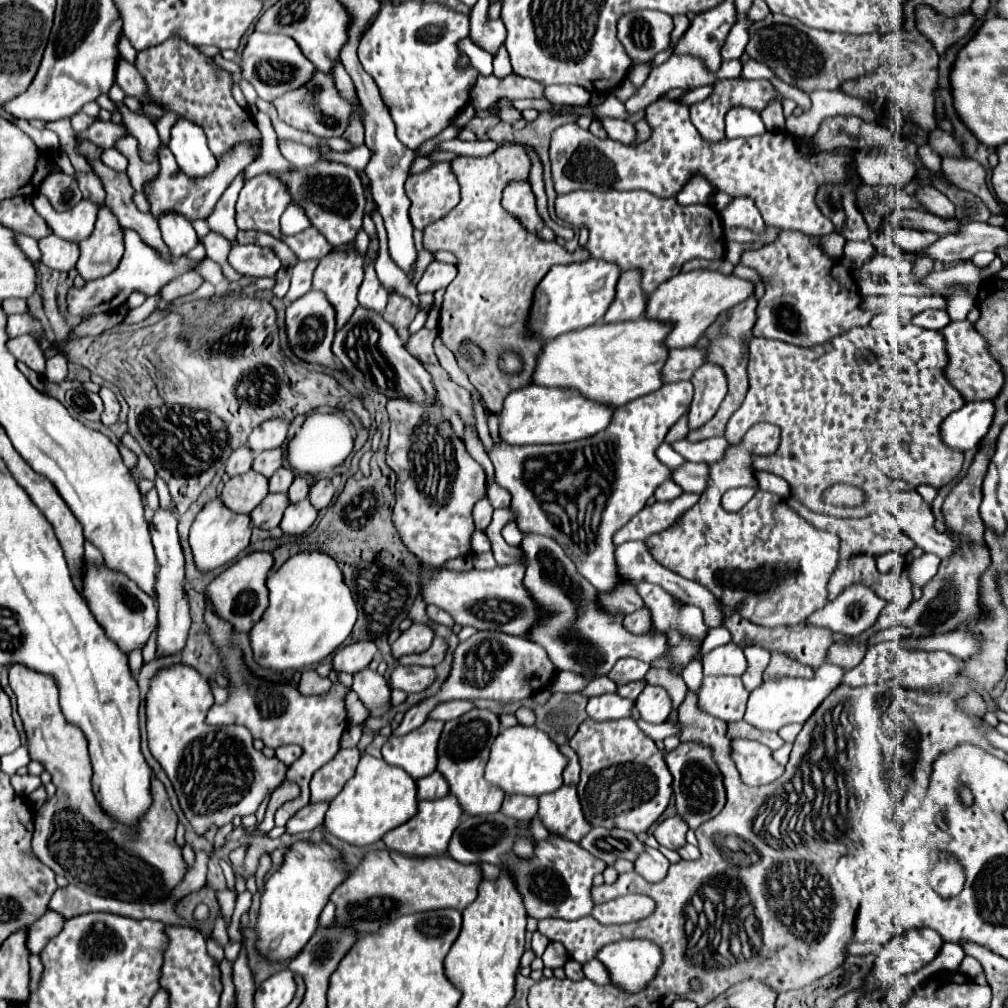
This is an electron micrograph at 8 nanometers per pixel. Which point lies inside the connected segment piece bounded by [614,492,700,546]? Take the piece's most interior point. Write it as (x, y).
(661, 515)

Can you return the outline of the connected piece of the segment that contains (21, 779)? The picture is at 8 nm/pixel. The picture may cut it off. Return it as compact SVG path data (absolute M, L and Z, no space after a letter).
M14 774L10 780L12 780L14 790L16 790L18 794L24 794L24 796L28 796L30 792L34 792L34 790L40 786L40 778L38 778L38 776L30 776L30 774L26 774L26 776Z

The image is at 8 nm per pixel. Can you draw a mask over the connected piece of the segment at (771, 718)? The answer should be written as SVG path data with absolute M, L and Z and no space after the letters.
M824 664L815 672L812 680L806 678L792 678L792 676L782 676L782 678L768 678L756 688L746 704L746 716L744 720L752 724L758 730L780 730L786 724L804 724L810 714L820 706L820 702L834 690L834 686L840 684L844 678L846 670L842 666Z

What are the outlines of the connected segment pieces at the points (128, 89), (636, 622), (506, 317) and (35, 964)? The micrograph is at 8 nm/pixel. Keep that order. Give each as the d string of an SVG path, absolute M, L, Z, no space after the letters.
M118 56L118 66L116 66L116 84L128 94L134 96L138 102L146 102L146 82L136 70L134 64L130 64L124 56Z
M644 606L640 610L636 610L634 614L628 614L624 618L624 628L630 630L632 634L644 634L652 628L652 614L650 614L650 608Z
M504 146L486 158L458 156L456 160L452 160L452 170L456 170L454 174L460 180L462 200L444 218L436 220L424 230L426 250L448 250L458 260L458 276L450 284L448 298L444 298L444 310L440 310L440 336L448 348L456 348L460 340L472 338L486 352L486 362L480 368L476 368L462 356L458 356L458 364L462 370L468 372L474 388L482 392L488 410L492 414L498 414L508 392L530 384L536 356L542 350L542 342L536 338L528 338L522 348L514 348L512 352L516 352L516 356L522 360L522 370L506 374L498 366L502 352L498 352L500 348L494 348L494 336L500 332L502 326L524 322L524 316L532 304L534 288L554 264L588 260L588 254L584 254L584 250L568 254L558 242L538 238L536 234L528 232L518 222L518 218L510 218L510 214L500 206L502 188L506 186L506 182L518 178L528 180L530 158L526 156L522 146Z
M32 954L30 956L30 990L36 990L36 986L40 984L40 974L42 972L44 972L44 968L42 968L40 956Z

